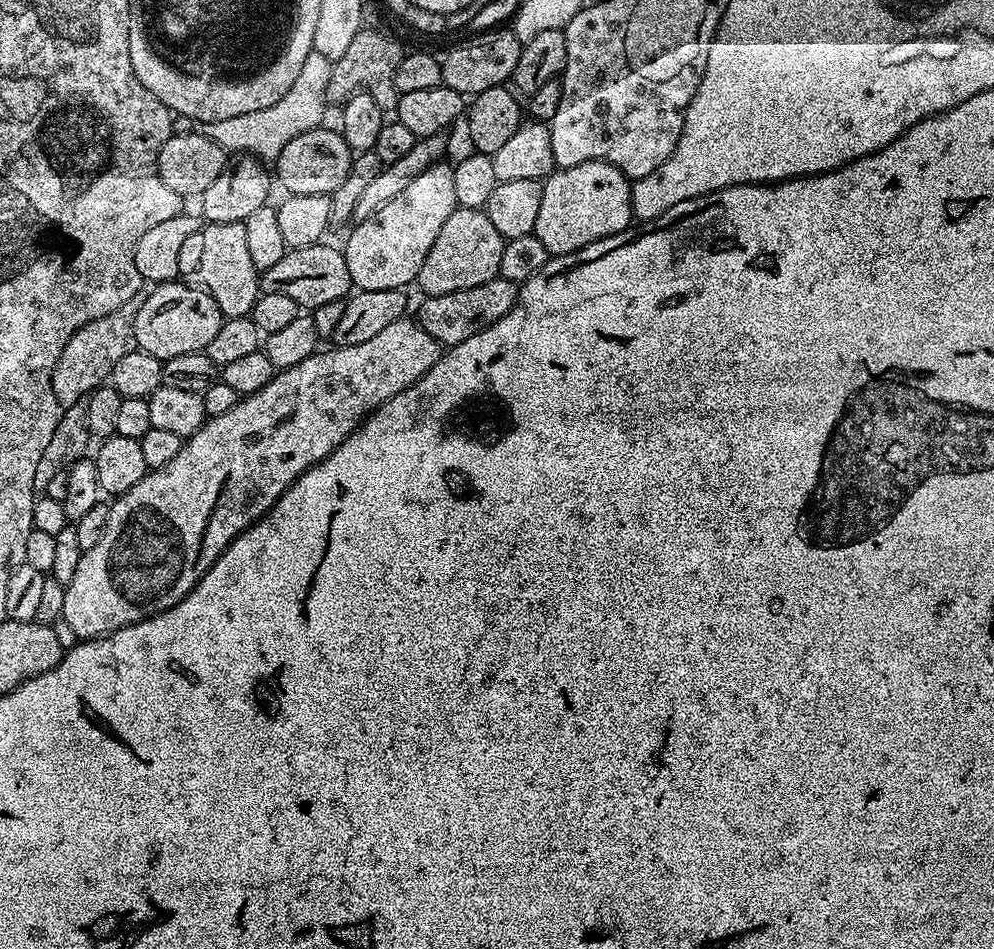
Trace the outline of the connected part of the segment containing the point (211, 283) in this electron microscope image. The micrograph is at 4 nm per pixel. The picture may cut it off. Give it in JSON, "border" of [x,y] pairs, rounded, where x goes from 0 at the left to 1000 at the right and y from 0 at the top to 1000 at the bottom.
{"border":[[[206,235],[199,246],[196,257],[197,278],[184,279],[184,298],[206,303],[215,314],[215,318],[219,318],[219,327],[227,335],[251,332],[263,307],[262,288],[258,286],[256,276],[252,273],[252,262],[247,259],[245,235]]]}

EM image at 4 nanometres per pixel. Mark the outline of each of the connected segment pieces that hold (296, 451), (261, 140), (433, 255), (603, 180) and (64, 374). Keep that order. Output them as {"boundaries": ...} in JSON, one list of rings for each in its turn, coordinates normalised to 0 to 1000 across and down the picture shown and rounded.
{"boundaries":[[[[407,335],[400,339],[392,339],[392,344],[386,345],[378,355],[371,356],[368,360],[360,360],[360,365],[343,367],[330,365],[327,371],[326,368],[319,369],[315,375],[308,377],[308,381],[300,381],[300,386],[281,389],[275,400],[268,403],[268,407],[264,407],[264,411],[242,419],[235,428],[235,432],[209,439],[194,459],[186,463],[183,474],[179,474],[179,479],[173,486],[162,493],[150,495],[143,504],[143,508],[131,512],[131,516],[127,516],[112,528],[107,546],[107,558],[103,558],[103,567],[99,567],[99,575],[82,584],[78,592],[78,601],[74,601],[74,609],[65,619],[62,652],[66,655],[66,660],[70,660],[70,664],[74,664],[74,668],[80,674],[96,674],[98,670],[107,670],[115,664],[138,658],[147,651],[157,649],[160,645],[166,645],[168,641],[174,641],[183,630],[187,630],[187,626],[191,626],[191,622],[205,608],[207,601],[211,601],[214,592],[229,579],[231,571],[235,571],[239,563],[243,563],[253,552],[265,546],[304,498],[331,481],[378,431],[385,428],[392,419],[396,419],[396,415],[404,415],[404,411],[421,403],[421,398],[428,396],[441,383],[444,374],[443,361],[433,356],[433,352],[429,352],[429,348],[425,348],[425,344],[418,336]]],[[[313,55],[296,82],[296,91],[284,99],[276,112],[268,112],[268,116],[256,116],[256,120],[239,120],[239,124],[227,124],[223,129],[208,132],[207,141],[222,152],[233,162],[253,162],[267,171],[277,170],[282,159],[292,150],[292,145],[300,145],[313,135],[323,134],[326,122],[326,110],[330,105],[328,91],[332,86],[335,64],[324,61],[324,57]]],[[[461,217],[453,230],[449,230],[445,242],[441,242],[441,251],[437,251],[437,259],[433,259],[433,268],[429,268],[429,276],[425,276],[418,298],[423,299],[428,313],[457,310],[461,306],[485,301],[485,297],[493,297],[503,290],[507,255],[507,249],[501,247],[490,222]]],[[[591,169],[581,175],[559,177],[550,190],[546,191],[545,217],[541,221],[541,230],[537,233],[537,247],[545,259],[549,259],[552,271],[568,270],[574,266],[586,263],[600,253],[629,244],[637,235],[636,195],[632,187],[626,183],[614,171]]],[[[137,316],[127,318],[117,329],[91,338],[66,360],[52,391],[54,419],[61,431],[81,425],[96,409],[102,408],[112,397],[119,377],[123,377],[123,373],[127,373],[134,366],[133,337],[137,333],[138,323]]]]}

